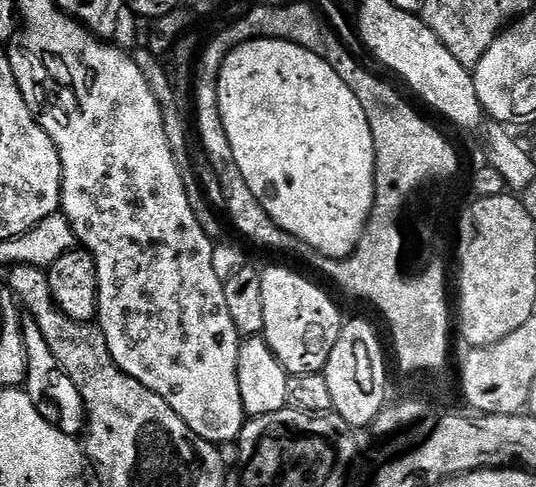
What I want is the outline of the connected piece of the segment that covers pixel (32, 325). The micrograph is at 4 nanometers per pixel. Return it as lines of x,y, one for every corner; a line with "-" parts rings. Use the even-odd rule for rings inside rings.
28,317
23,320
24,344
26,345
26,357
28,358
28,372
24,378
22,387
28,392
30,401
34,401
34,409
50,421
62,433
76,437
85,430
86,416
84,414
84,402
78,393
78,385
70,381
66,369
54,357
50,345
46,345
46,337
42,337
42,329
38,329
36,320

